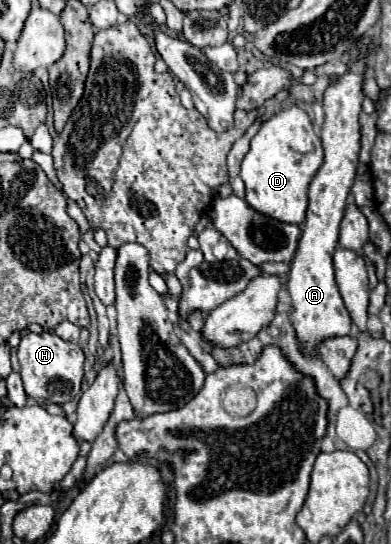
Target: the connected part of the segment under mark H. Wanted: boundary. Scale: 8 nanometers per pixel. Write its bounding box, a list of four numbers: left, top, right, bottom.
[18,333,84,405]

